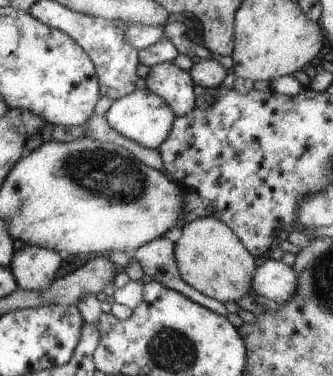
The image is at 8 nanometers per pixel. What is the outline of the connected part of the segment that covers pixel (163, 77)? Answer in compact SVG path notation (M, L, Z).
M165 61L143 69L142 75L147 88L157 96L163 97L176 116L184 115L195 107L196 85L189 71L177 67L173 61Z

